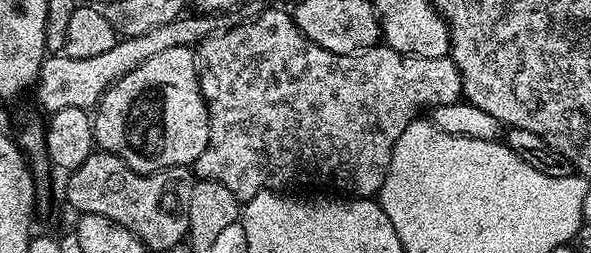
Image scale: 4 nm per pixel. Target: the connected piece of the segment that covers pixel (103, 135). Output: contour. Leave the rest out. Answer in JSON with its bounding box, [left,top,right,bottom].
[93,46,209,172]

